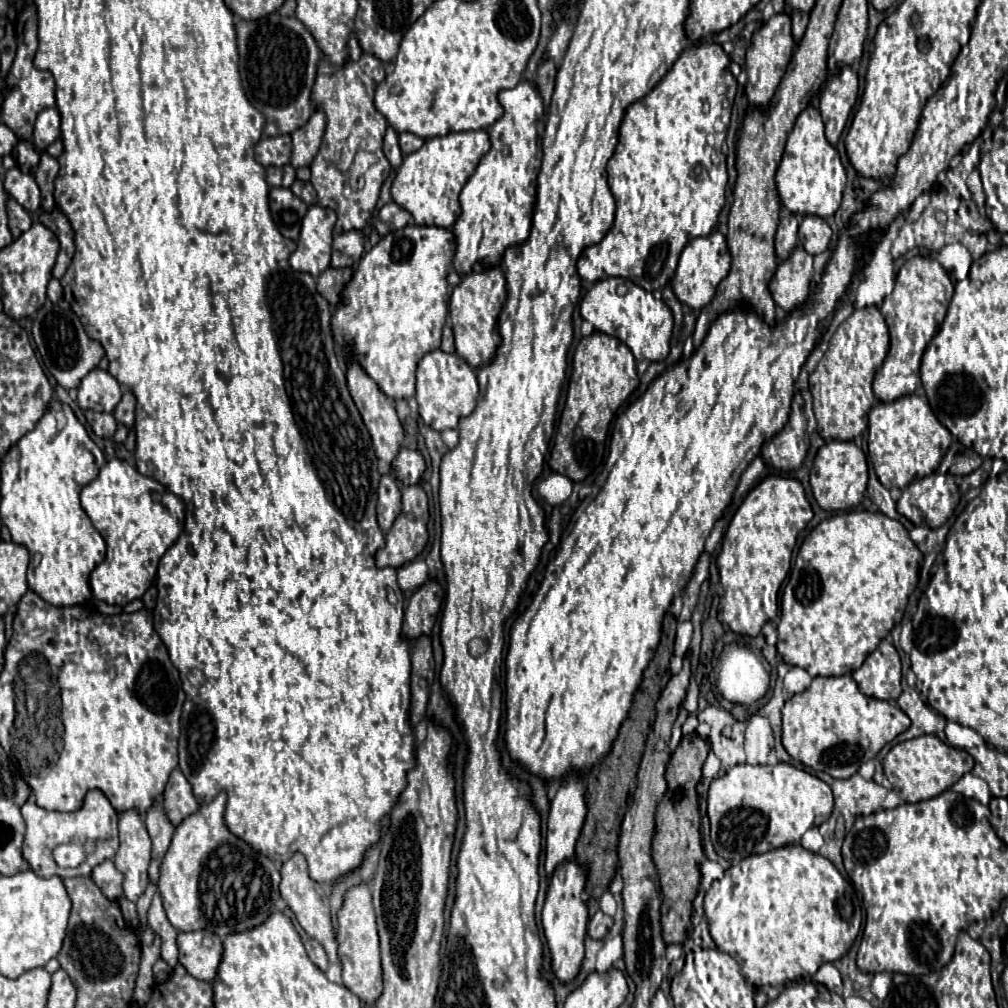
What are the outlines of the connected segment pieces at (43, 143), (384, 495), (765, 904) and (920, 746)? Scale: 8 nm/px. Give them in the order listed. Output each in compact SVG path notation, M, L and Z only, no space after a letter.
M45 109L37 115L33 129L33 143L39 151L45 151L59 137L59 111Z
M383 475L379 483L379 501L377 501L377 521L383 533L387 533L399 515L401 509L401 489L393 475Z
M809 829L803 835L801 845L785 845L741 859L739 865L725 871L723 879L713 881L705 895L705 917L709 921L711 937L721 951L733 955L741 963L749 985L777 987L809 975L811 977L823 963L841 959L861 929L861 917L855 917L853 907L853 887L843 879L829 859L817 855L823 845L819 829Z
M921 735L917 739L897 743L883 759L885 777L905 803L919 803L941 795L941 791L953 787L973 765L973 757L967 751L947 745L937 735Z

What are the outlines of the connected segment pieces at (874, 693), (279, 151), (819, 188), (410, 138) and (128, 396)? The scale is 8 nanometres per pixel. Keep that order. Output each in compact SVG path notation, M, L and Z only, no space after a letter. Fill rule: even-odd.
M881 641L853 673L853 679L867 697L895 701L901 695L901 661L897 649L891 643Z
M279 135L279 137L263 137L255 147L255 159L263 167L283 167L291 159L291 137Z
M805 107L805 111L801 111L797 117L795 127L787 137L775 181L783 207L795 215L819 215L825 219L831 217L841 205L841 193L845 189L847 175L837 149L825 137L823 119L815 107Z
M401 133L399 135L399 147L401 147L403 155L409 155L409 153L421 149L421 145L423 145L423 139L419 139L413 133Z
M129 389L123 391L123 399L115 407L113 417L119 423L123 423L127 429L133 429L133 425L135 425L135 395Z

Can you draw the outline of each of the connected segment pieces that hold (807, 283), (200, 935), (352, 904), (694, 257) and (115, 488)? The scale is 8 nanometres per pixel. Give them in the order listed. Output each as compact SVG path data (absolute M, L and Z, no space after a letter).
M797 245L787 259L783 259L769 283L771 295L777 305L781 305L787 313L797 305L805 303L811 291L813 279L813 257Z
M209 931L179 933L179 963L195 979L211 983L217 977L217 967L221 963L223 943L217 935Z
M367 885L353 887L347 897L345 905L339 911L339 957L343 965L343 983L345 987L355 993L363 1005L375 1005L383 991L383 973L381 973L381 957L379 957L379 937L375 925L375 913L371 905L371 893Z
M713 231L709 237L699 237L693 239L681 253L679 259L679 267L675 271L673 277L673 291L677 295L679 301L687 303L691 309L703 309L711 303L717 285L721 283L721 279L727 277L731 267L731 255L729 255L729 247L727 247L727 239L721 231Z
M111 459L103 465L97 479L83 487L81 505L107 543L107 557L93 569L89 579L91 593L95 599L119 607L141 599L155 579L159 559L183 531L183 499L159 481L141 475L127 461Z

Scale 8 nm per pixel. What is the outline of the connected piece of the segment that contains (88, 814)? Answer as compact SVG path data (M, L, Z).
M89 791L83 807L75 813L47 811L37 807L33 801L27 801L21 807L21 815L27 823L23 857L29 863L31 871L39 877L89 877L93 867L107 859L113 859L119 849L117 811L101 791Z

